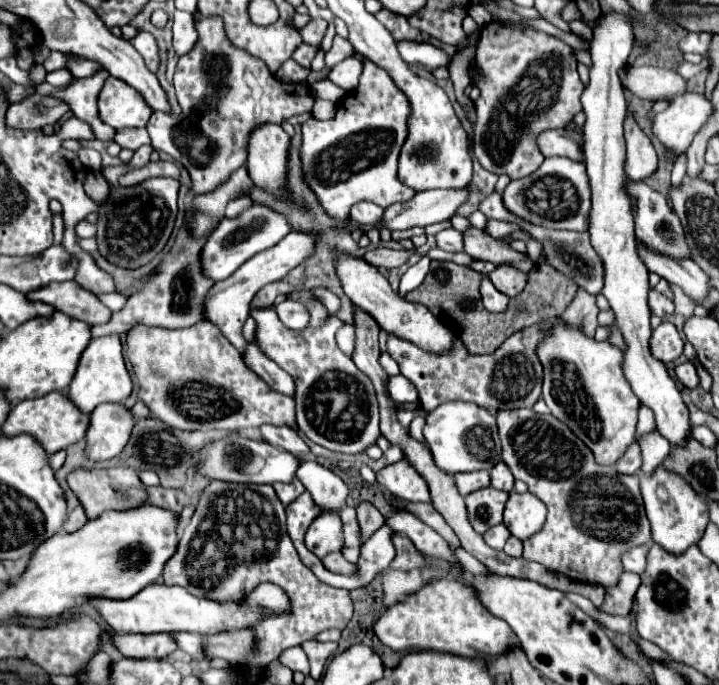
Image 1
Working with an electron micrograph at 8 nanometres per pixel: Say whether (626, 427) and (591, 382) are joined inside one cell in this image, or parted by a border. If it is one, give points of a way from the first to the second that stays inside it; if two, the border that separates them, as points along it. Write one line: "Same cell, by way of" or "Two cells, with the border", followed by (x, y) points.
Same cell, by way of (627, 426)

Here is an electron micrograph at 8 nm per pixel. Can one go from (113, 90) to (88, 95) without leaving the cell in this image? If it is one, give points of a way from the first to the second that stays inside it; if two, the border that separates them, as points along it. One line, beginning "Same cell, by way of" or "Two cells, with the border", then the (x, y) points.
Two cells, with the border (109, 75), (98, 96), (98, 112), (100, 120), (117, 131)

